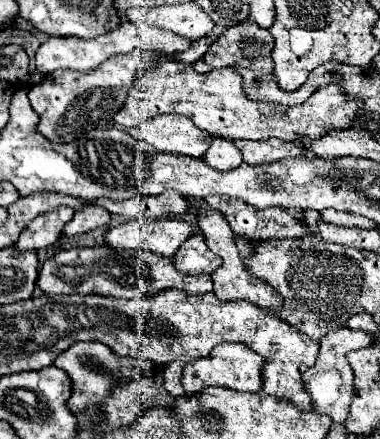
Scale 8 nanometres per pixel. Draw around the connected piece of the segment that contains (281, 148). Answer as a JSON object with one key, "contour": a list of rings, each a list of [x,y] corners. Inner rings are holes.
{"contour":[[[277,138],[271,140],[263,140],[263,142],[249,142],[249,140],[237,140],[235,146],[241,150],[243,160],[251,164],[259,164],[259,162],[275,162],[275,160],[283,160],[289,156],[309,156],[305,148],[297,146],[295,142],[281,142]]]}

